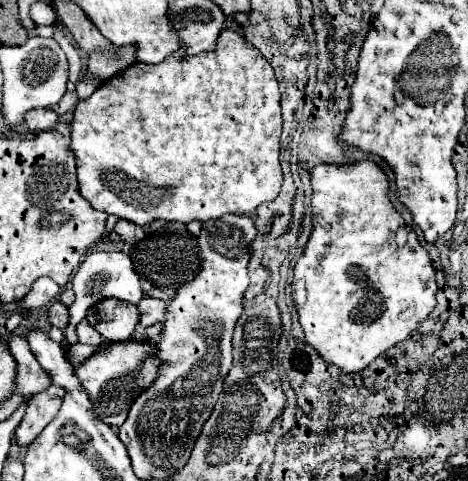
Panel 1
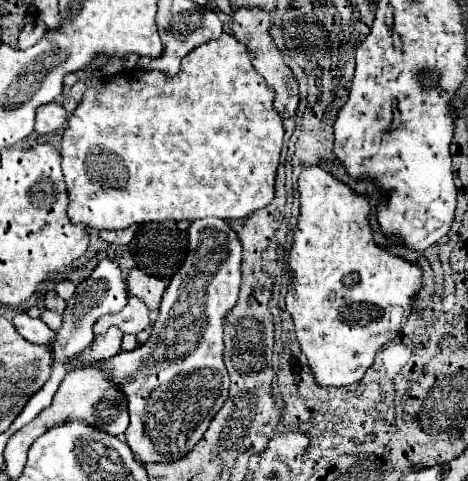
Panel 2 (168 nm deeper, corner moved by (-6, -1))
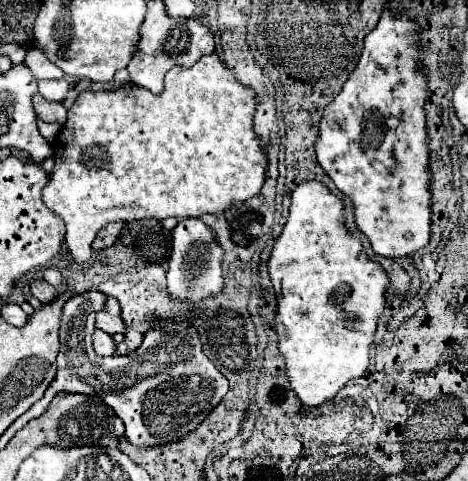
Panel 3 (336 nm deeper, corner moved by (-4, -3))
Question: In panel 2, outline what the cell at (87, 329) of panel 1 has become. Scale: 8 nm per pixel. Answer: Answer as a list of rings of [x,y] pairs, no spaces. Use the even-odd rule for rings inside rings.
[[[130,297],[128,305],[116,313],[116,315],[104,315],[94,323],[94,335],[102,335],[108,331],[108,327],[120,327],[124,333],[140,333],[150,325],[150,309],[142,299]]]

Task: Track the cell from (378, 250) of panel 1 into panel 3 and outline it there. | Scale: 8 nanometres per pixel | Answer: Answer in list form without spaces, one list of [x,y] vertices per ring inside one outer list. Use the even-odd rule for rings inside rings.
[[[320,181],[298,185],[292,195],[290,215],[274,243],[268,259],[268,273],[276,293],[276,343],[284,357],[286,377],[300,405],[318,407],[330,399],[354,377],[362,377],[368,367],[370,343],[376,333],[378,317],[384,311],[384,295],[388,287],[386,271],[370,261],[362,251],[362,243],[348,235],[344,227],[344,203],[334,197]]]

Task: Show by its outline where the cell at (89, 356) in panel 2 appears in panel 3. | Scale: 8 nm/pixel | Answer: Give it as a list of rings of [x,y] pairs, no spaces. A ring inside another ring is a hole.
[[[100,329],[94,331],[94,351],[98,355],[102,355],[102,357],[104,355],[112,355],[114,353],[114,347],[116,347],[116,343],[112,341],[112,337],[108,333],[104,333]]]

